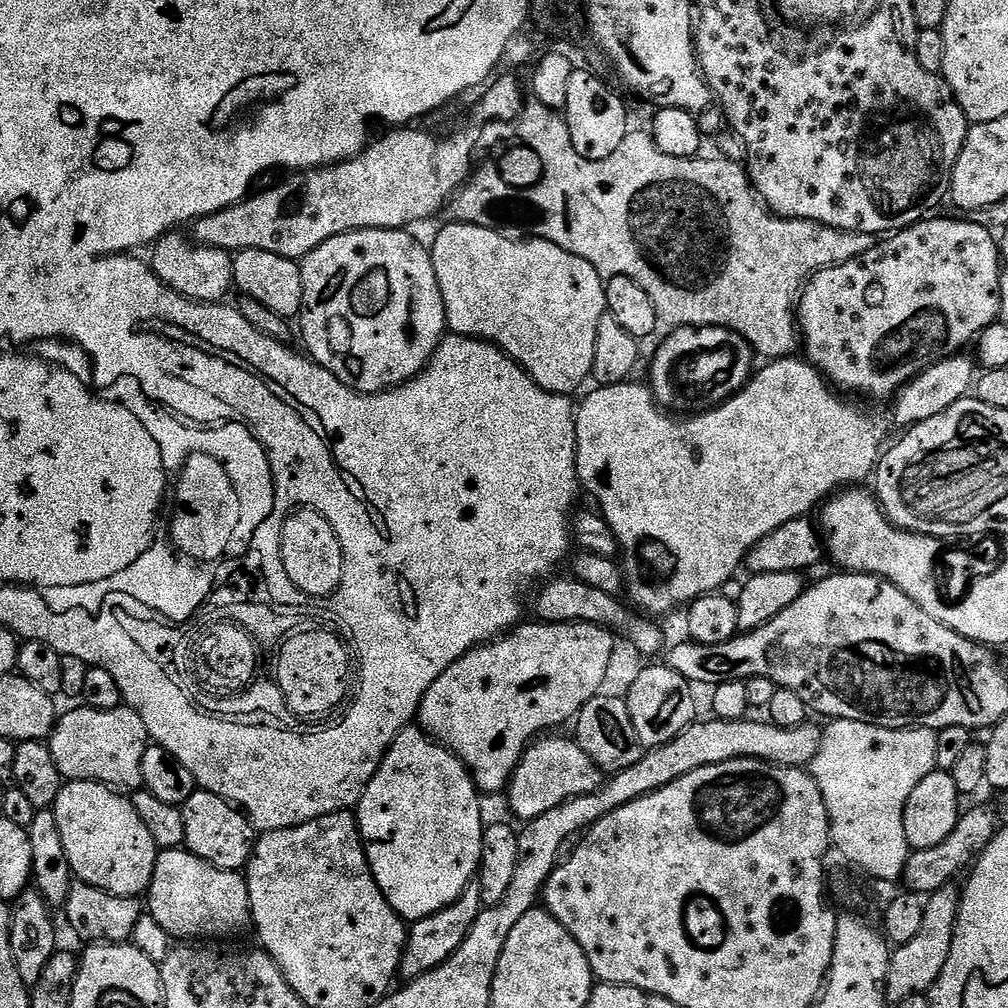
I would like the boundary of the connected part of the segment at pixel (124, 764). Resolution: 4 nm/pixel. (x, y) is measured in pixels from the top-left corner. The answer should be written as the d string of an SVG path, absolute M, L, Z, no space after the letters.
M127 706L114 710L79 707L57 719L47 741L61 776L65 781L97 780L124 794L143 789L142 754L146 754L150 741L140 715Z

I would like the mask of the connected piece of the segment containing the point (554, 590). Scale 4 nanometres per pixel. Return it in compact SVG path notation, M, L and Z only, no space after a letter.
M548 578L539 585L540 593L536 596L537 621L546 624L574 624L583 622L585 624L598 624L601 628L611 630L613 633L625 636L632 640L632 644L644 656L659 657L665 651L664 632L659 628L655 619L644 614L631 616L619 603L617 597L610 594L602 594L602 590L594 590L594 586L586 586L586 582L575 578L568 580L556 580Z

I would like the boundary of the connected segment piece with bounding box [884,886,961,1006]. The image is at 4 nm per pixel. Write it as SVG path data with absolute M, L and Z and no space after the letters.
M949 886L931 893L924 901L922 926L912 941L899 945L889 958L889 970L885 978L884 995L889 1005L911 996L923 996L931 993L936 980L942 974L942 966L946 966L946 958L950 958L950 946L956 929L956 919L960 909L961 889Z

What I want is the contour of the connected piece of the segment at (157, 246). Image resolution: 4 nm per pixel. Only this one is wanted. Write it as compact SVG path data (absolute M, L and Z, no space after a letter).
M173 230L161 236L151 245L152 273L168 288L173 288L187 300L197 300L199 304L218 304L225 299L228 291L233 291L232 278L233 253L222 248L207 248L205 244L193 242L187 235L179 236L179 231Z

